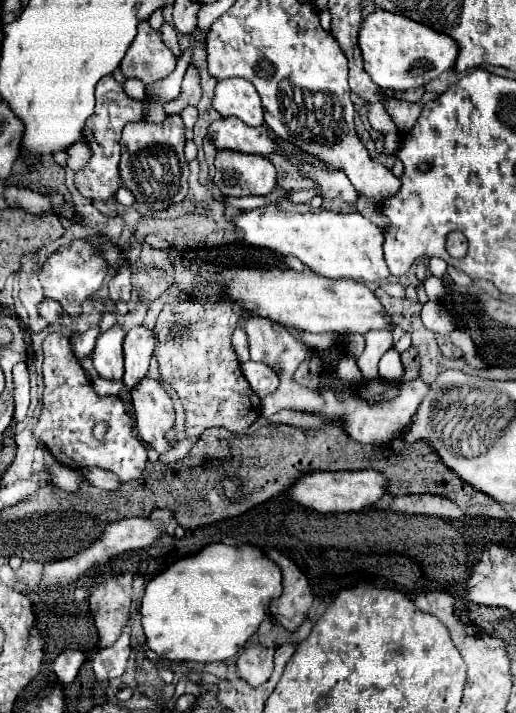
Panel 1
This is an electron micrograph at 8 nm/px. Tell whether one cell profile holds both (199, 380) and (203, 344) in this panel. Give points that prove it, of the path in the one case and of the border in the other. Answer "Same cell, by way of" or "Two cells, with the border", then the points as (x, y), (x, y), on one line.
Same cell, by way of (203, 362)

